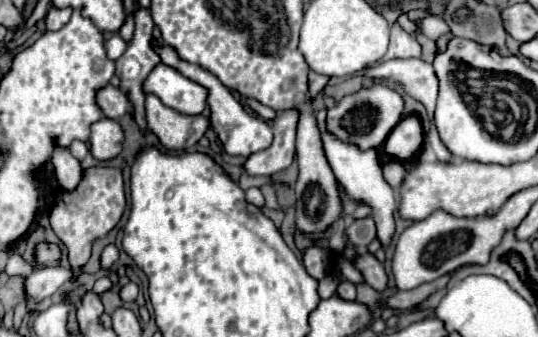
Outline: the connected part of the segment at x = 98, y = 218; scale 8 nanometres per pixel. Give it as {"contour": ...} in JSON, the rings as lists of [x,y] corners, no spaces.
{"contour":[[[89,167],[89,169],[83,171],[81,183],[73,191],[57,191],[57,203],[49,213],[49,223],[51,223],[51,229],[55,231],[55,235],[61,239],[61,243],[67,247],[73,279],[79,279],[81,267],[89,261],[91,243],[97,237],[105,237],[119,223],[119,219],[121,219],[121,215],[125,211],[125,205],[127,205],[127,199],[125,199],[123,177],[121,177],[121,171],[117,167]]]}

